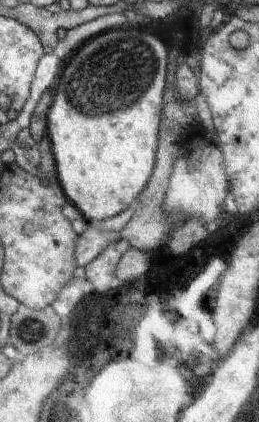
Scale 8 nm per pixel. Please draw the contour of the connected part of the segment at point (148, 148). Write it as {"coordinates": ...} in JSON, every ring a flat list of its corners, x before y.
{"coordinates":[[129,24,89,37,79,46,77,53,70,60,67,60,67,65,65,65,59,78,59,88,56,89,53,106,48,114,47,136,53,145,60,185,69,202,79,209,79,212,84,216,83,219,89,224,97,224,110,217,115,217,127,209,131,210,135,204,135,199,143,195,142,191,147,187,153,175,158,160,159,123,162,123,163,95,165,95,167,87,167,69,169,69,167,65,169,65,169,51,167,51,165,43,157,35,141,31,141,29,131,27]]}

